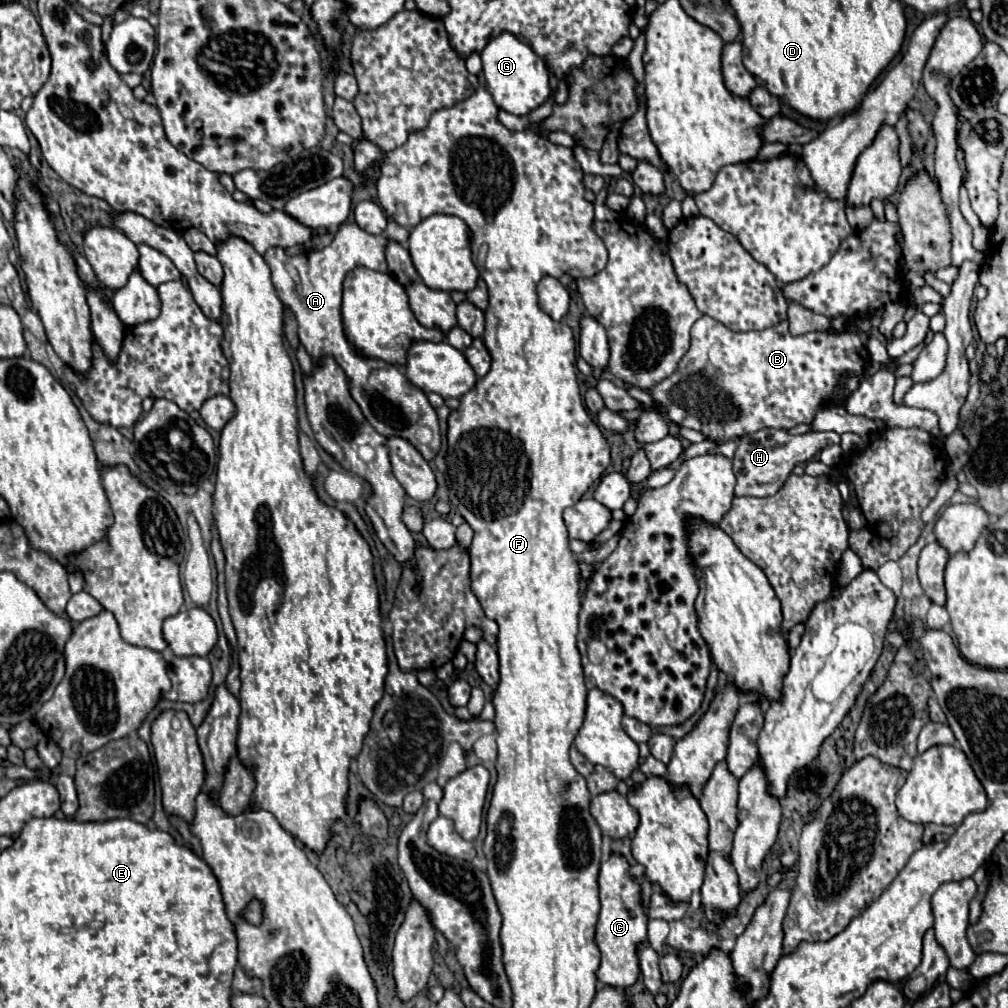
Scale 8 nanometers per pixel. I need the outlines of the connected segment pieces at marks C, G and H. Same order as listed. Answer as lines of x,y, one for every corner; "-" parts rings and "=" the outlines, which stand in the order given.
610,853
600,865
598,873
598,891
600,891
600,917
596,923
594,941
600,949
600,967
596,977
612,987
626,989
636,983
640,975
636,947
646,943
646,907
642,905
642,887
630,875
630,863
618,853
=
508,31
488,41
482,51
482,69
494,103
512,115
528,115
550,95
548,69
544,61
532,51
532,47
528,47
=
760,429
752,435
744,435
734,453
734,475
738,479
734,495
738,497
774,495
784,485
794,465
812,459
820,449
832,443
840,443
840,435
834,431
822,431
822,433
814,431
814,433
804,433
804,435
790,435
784,429

